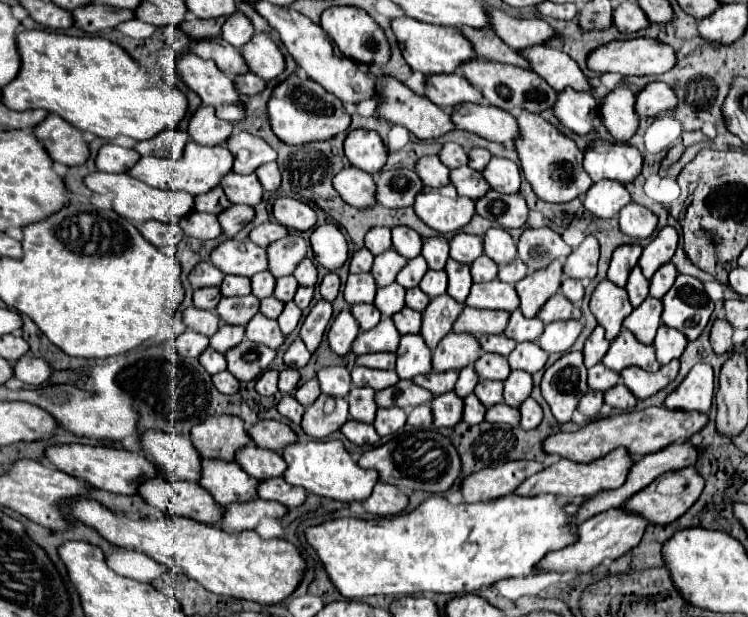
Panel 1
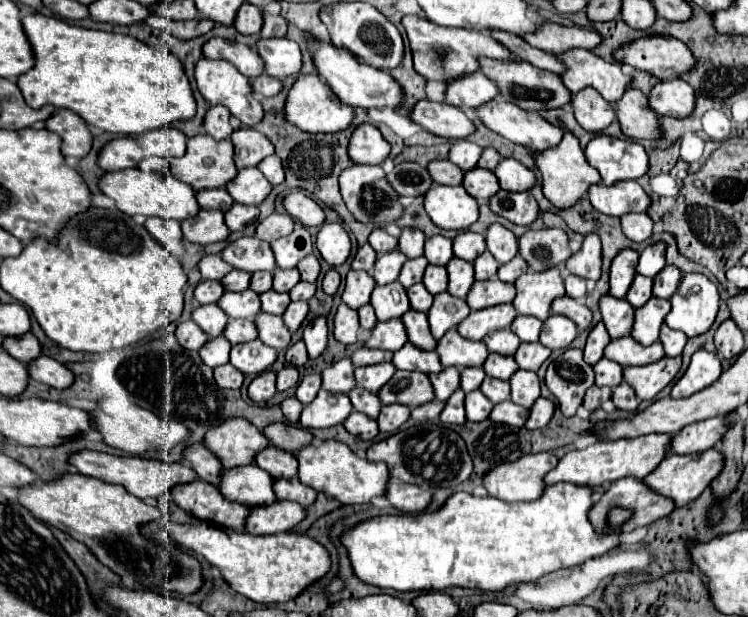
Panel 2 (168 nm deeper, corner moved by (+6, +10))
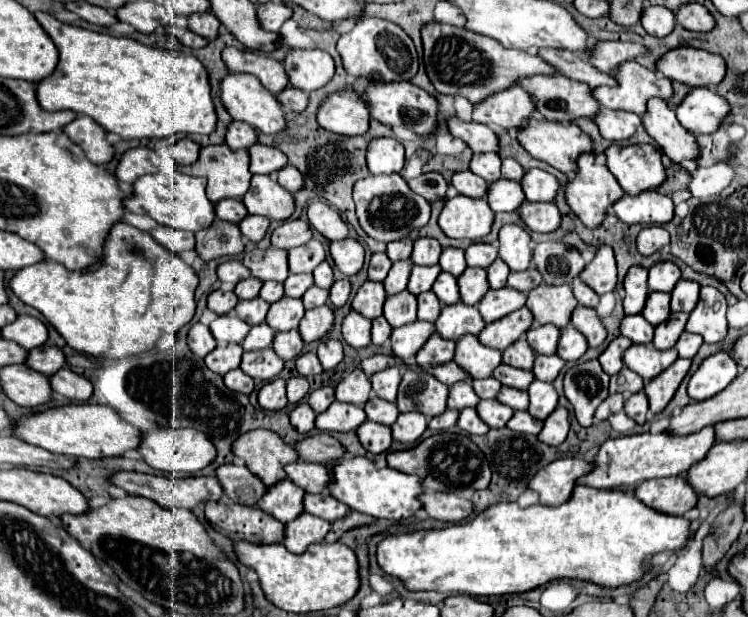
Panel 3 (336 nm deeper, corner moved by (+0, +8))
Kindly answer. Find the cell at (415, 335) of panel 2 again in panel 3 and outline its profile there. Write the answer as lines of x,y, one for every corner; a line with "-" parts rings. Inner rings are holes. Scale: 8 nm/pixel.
433,333
427,343
419,349
417,353
417,363
423,367
433,367
439,363
447,363
453,359
453,351
455,351
455,341
447,341
443,337
439,337
437,333

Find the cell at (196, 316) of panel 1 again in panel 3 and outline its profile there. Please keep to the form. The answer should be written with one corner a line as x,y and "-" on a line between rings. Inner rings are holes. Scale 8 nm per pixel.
235,313
229,315
219,315
211,325
209,325
217,345
229,345
229,343
241,343
245,335
249,333
249,325
241,321

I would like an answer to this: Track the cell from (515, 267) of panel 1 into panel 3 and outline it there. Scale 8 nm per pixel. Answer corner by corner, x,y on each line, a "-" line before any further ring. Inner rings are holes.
531,265
527,271
521,271
521,273
509,273
509,279
507,279
507,285
517,289
517,291
523,291
523,293
529,293
533,287
541,285
541,273

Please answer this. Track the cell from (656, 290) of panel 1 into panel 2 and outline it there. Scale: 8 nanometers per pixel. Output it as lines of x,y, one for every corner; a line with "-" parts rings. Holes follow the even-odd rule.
665,265
665,269
653,279
655,281
653,295
659,299
671,299
675,289
679,287
681,277
683,277
683,273
675,265

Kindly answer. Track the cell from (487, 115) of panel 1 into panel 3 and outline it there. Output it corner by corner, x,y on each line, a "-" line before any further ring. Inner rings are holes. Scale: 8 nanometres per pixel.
529,119
527,125
517,131
517,141
521,143
521,147
529,155
533,155
533,157
557,167
565,175
575,171
577,155
581,155
585,151
593,151
591,139
577,125
573,125
573,123
565,123
563,125
563,123
553,123
553,121
545,121
545,119

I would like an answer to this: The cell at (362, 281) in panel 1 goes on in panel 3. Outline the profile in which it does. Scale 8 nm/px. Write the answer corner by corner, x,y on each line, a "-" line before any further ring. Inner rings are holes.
365,281
357,295
353,297
353,309
361,313
367,319
375,319
383,313
383,301
385,301
385,289
383,283
377,281

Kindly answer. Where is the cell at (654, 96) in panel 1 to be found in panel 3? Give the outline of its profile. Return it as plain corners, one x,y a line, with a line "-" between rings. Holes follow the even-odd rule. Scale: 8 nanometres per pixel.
709,87
691,89
675,107
679,123
693,135
713,133
721,125
727,113
729,105
725,103
725,99
721,99

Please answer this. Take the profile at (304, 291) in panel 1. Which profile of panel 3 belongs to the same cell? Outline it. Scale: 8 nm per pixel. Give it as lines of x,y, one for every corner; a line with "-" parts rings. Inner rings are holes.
317,285
309,287
309,289
305,291
305,295
301,297
305,309
313,309
313,307
317,307
317,305
323,305
323,303
327,303
327,299
329,299
329,291
319,289

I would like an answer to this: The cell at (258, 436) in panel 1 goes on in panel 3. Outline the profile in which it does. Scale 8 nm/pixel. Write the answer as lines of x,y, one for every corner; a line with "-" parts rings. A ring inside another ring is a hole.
315,433
315,435
309,435
301,441
297,441
295,445
295,451
299,453
299,457
307,463
329,463
333,459
341,459
345,455
345,449
341,447
341,443
331,437
329,433

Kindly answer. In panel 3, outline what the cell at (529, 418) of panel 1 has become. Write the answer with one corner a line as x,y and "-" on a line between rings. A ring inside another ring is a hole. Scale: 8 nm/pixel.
557,407
543,421
543,429
537,437
549,445
561,445
567,437
567,431
569,431
569,413
565,407

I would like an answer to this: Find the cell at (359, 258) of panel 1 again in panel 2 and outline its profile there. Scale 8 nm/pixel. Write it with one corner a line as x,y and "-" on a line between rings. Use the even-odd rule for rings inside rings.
365,243
363,247
359,247
355,259
353,259
353,269
355,271
367,271
373,273
373,265
377,261
377,253
371,249
369,243

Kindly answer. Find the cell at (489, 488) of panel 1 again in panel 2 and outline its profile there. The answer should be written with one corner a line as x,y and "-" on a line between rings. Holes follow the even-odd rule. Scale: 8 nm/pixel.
529,453
513,463
501,463
483,479
491,497
501,501
535,501
547,487
543,477
559,459
551,453

